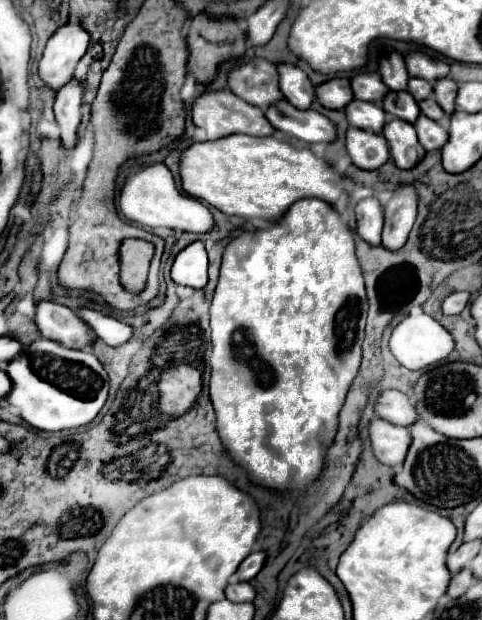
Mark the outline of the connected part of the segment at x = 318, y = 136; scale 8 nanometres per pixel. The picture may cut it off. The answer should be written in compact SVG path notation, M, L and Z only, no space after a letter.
M285 99L277 103L277 107L267 107L265 115L275 129L285 131L301 141L329 143L335 139L335 127L325 115L313 109L305 109L305 111L295 109Z

